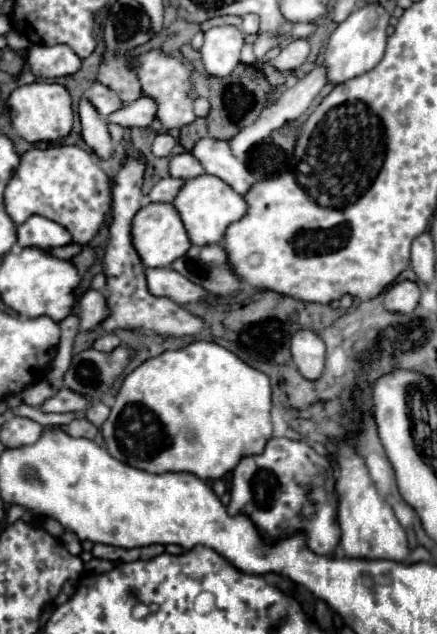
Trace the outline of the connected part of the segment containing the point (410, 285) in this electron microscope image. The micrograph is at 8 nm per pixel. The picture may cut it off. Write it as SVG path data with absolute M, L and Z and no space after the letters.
M402 281L392 285L384 295L384 307L390 313L410 315L420 301L420 287L414 281Z

